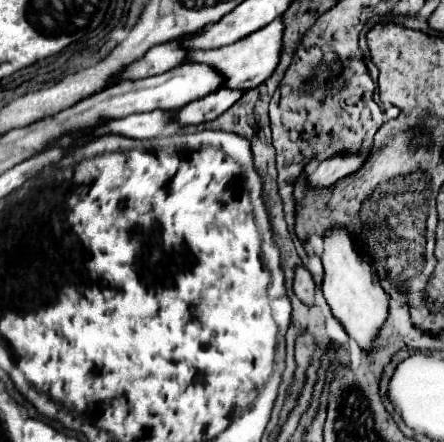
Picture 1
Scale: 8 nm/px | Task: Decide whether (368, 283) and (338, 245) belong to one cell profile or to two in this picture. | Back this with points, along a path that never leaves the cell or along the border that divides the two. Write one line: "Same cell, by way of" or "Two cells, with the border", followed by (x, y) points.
Same cell, by way of (345, 268)

